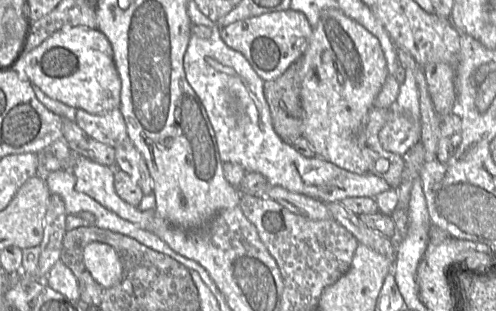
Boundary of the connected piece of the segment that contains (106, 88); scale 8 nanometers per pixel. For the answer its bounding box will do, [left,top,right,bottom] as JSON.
[18,27,121,114]

